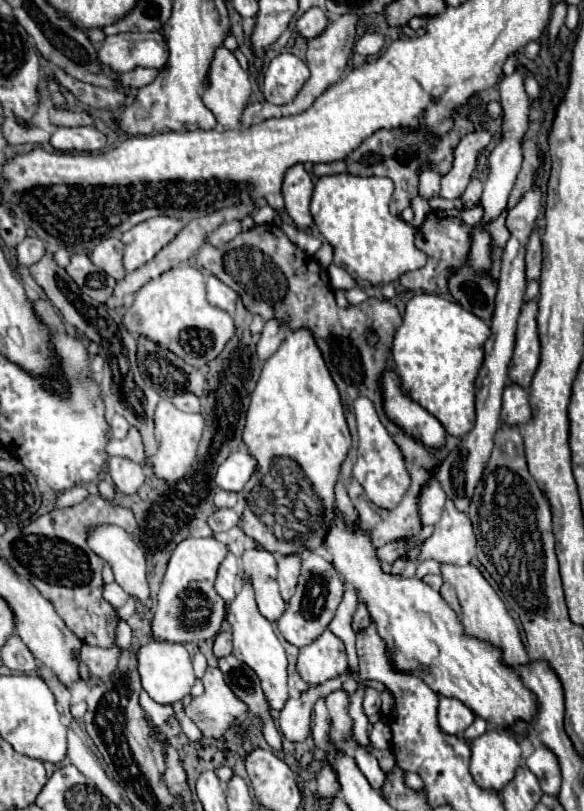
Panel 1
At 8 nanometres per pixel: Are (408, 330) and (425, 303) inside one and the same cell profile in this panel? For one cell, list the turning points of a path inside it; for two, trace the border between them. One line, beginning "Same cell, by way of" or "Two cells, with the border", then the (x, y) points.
Same cell, by way of (414, 316)

